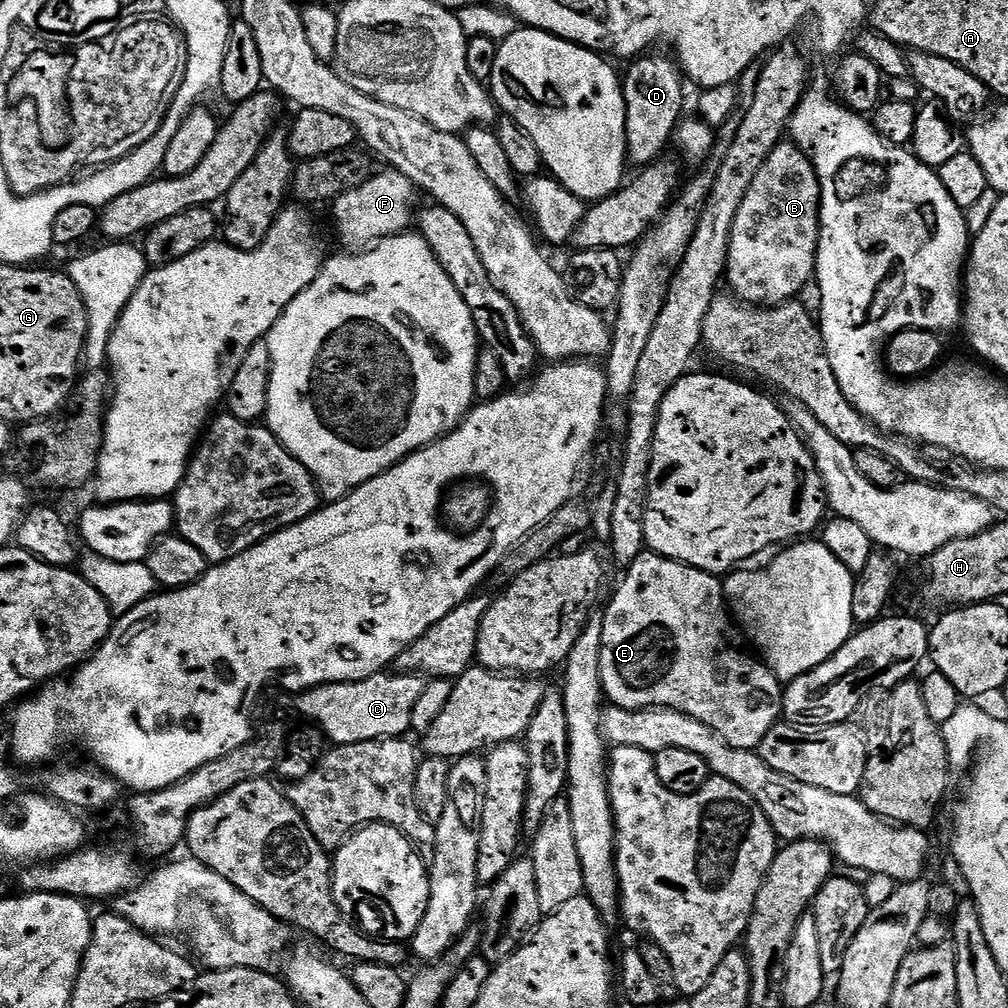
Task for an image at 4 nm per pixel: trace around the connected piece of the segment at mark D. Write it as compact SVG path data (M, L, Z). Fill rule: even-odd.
M645 54L633 59L628 73L623 73L624 101L626 102L626 146L631 163L647 166L665 155L664 147L673 143L684 112L685 77L671 55Z

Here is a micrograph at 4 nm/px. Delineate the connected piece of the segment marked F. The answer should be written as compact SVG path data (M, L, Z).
M387 170L388 172L377 171L362 186L342 194L337 200L331 201L332 224L336 227L336 236L340 239L341 249L364 250L375 245L388 236L398 236L409 231L408 223L412 220L412 207L416 204L418 189L410 178L406 178L401 172Z

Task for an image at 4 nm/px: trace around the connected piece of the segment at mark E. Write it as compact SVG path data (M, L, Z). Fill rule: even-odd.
M645 550L623 575L624 581L617 586L608 609L602 612L602 686L605 697L615 707L631 712L639 708L673 708L690 718L698 718L698 722L726 738L730 746L759 749L762 738L781 719L784 688L763 660L755 655L748 656L749 649L734 627L725 601L721 577L651 550Z

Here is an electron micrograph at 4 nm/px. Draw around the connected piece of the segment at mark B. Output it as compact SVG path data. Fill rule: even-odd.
M781 142L772 153L770 158L766 158L766 163L762 165L762 170L758 170L754 182L750 185L750 191L742 201L742 206L738 210L738 218L734 218L734 230L730 238L730 254L728 255L728 270L726 273L726 284L730 289L731 295L735 299L753 306L775 306L777 304L787 304L795 301L796 296L816 275L816 247L820 241L820 183L818 174L812 165L812 159L804 153L802 149L791 142Z

